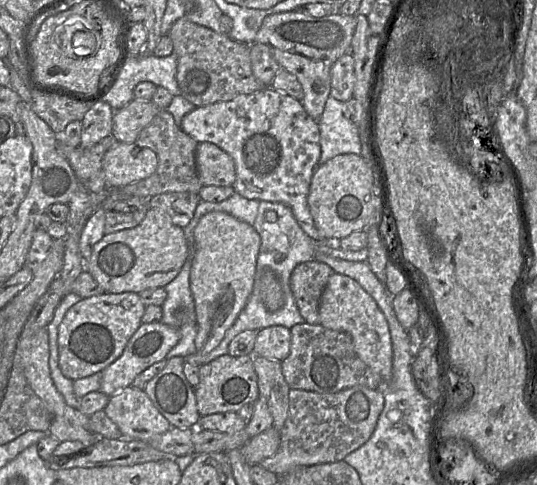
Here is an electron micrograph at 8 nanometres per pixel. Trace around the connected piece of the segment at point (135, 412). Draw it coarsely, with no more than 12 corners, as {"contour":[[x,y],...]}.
{"contour":[[133,385],[104,411],[122,437],[148,443],[173,427]]}

